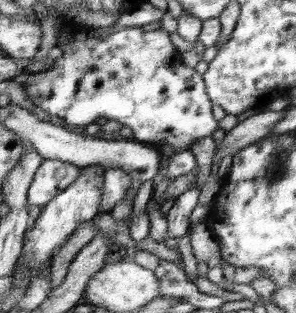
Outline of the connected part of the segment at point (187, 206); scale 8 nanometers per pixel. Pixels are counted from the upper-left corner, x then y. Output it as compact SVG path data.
M196 186L190 187L182 196L176 198L172 209L168 210L167 231L169 235L164 242L169 248L178 249L179 240L185 236L186 232L190 232L192 226L188 218L198 204L200 193L201 190Z

